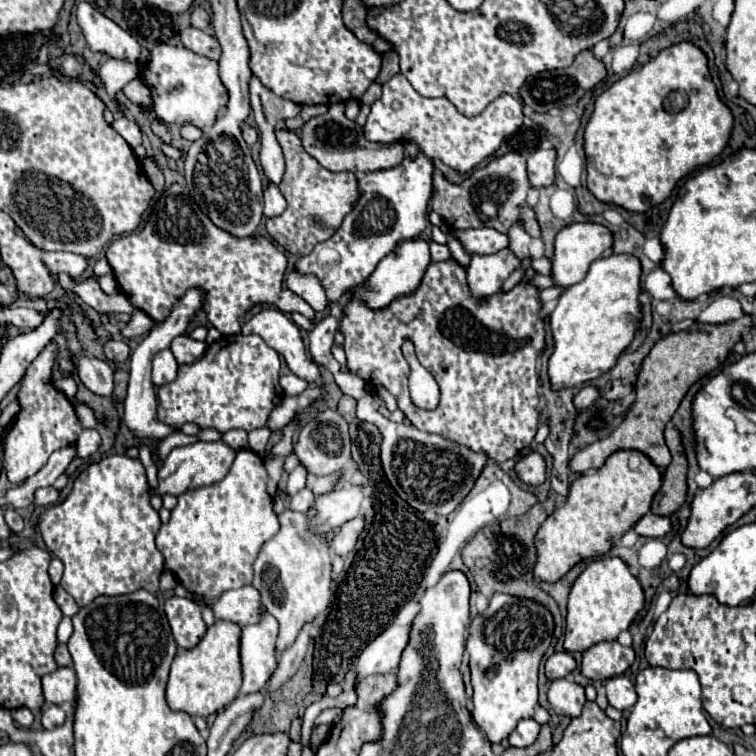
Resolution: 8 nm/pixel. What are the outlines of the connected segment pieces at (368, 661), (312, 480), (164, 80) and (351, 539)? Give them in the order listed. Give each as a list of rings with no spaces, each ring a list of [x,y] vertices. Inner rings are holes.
[[[390,625],[358,657],[358,679],[372,673],[390,673],[398,669],[402,651],[410,641],[410,625]]]
[[[334,473],[334,475],[328,475],[328,477],[318,477],[318,475],[308,475],[308,483],[306,487],[310,487],[314,491],[314,495],[322,495],[322,493],[328,493],[332,491],[336,479],[340,477],[340,473]]]
[[[166,43],[156,45],[146,65],[144,79],[152,89],[154,111],[164,123],[192,123],[208,129],[216,121],[218,113],[226,107],[226,87],[218,75],[218,63],[196,55],[186,47],[172,47]]]
[[[360,515],[354,517],[350,523],[344,523],[344,525],[340,527],[340,531],[336,533],[334,541],[332,541],[334,553],[348,555],[348,553],[354,549],[354,543],[358,541],[358,535],[362,533],[362,527],[364,527],[364,519],[362,519]]]

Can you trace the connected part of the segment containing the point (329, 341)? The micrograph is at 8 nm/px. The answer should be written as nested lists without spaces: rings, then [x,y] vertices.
[[[328,315],[324,317],[322,321],[318,321],[314,325],[314,329],[310,331],[310,343],[308,343],[308,349],[314,357],[314,361],[318,365],[324,365],[328,367],[330,371],[336,371],[336,375],[342,375],[340,371],[340,363],[332,357],[330,353],[330,347],[334,345],[334,335],[338,331],[338,319],[334,315]]]

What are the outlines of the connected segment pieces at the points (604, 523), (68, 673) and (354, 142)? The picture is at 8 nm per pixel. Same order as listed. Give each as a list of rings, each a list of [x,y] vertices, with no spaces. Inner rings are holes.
[[[616,451],[600,469],[580,475],[570,485],[566,505],[558,507],[538,529],[538,563],[534,567],[534,577],[554,583],[576,563],[606,555],[624,537],[624,533],[650,511],[650,503],[660,485],[660,469],[640,451]],[[630,461],[638,461],[638,465],[630,467]]]
[[[58,667],[54,673],[48,673],[42,677],[42,691],[44,691],[44,699],[48,703],[54,705],[62,705],[62,703],[72,703],[76,699],[76,675],[70,667]]]
[[[344,103],[330,105],[328,113],[312,117],[302,127],[302,143],[304,149],[328,171],[380,171],[386,167],[396,167],[404,159],[404,145],[402,143],[386,143],[386,145],[372,145],[366,141],[362,127],[354,121],[344,117]]]

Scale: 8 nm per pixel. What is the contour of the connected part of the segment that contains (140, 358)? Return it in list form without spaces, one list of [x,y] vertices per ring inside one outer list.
[[[192,289],[188,291],[180,303],[172,309],[170,317],[166,321],[162,321],[160,325],[154,325],[154,329],[146,335],[146,339],[136,347],[136,351],[130,355],[130,365],[132,365],[132,371],[130,371],[130,381],[128,381],[128,395],[126,395],[126,401],[124,401],[124,423],[128,425],[128,429],[138,437],[138,439],[152,439],[152,441],[160,441],[164,437],[168,437],[174,429],[160,423],[158,417],[156,417],[156,387],[150,379],[152,375],[152,359],[158,351],[170,347],[172,339],[182,335],[186,331],[186,325],[190,321],[190,317],[194,317],[194,313],[200,309],[202,305],[202,291],[200,289]]]

